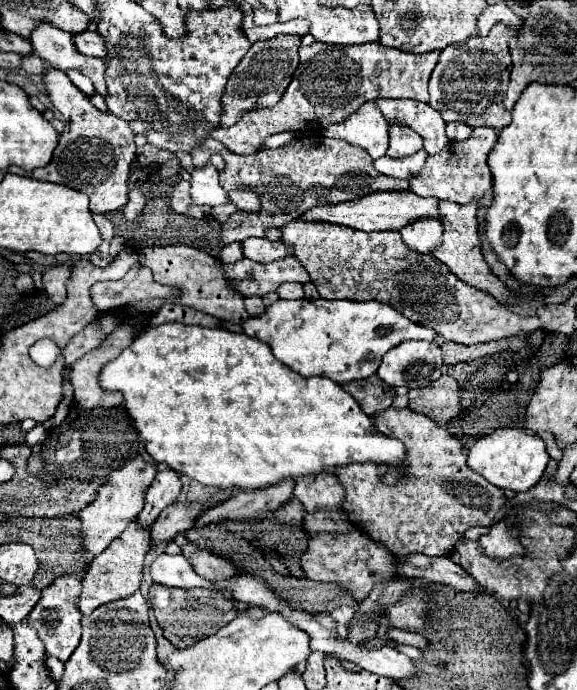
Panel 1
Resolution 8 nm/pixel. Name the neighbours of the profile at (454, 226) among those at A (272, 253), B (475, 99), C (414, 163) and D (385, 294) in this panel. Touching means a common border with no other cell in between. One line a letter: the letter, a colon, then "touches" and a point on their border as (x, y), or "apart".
A: apart
B: apart
C: apart
D: touches (463, 280)

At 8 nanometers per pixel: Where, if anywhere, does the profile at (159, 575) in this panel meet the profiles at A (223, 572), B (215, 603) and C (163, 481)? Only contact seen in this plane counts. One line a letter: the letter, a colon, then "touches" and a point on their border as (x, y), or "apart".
A: touches (194, 570)
B: touches (184, 588)
C: apart

